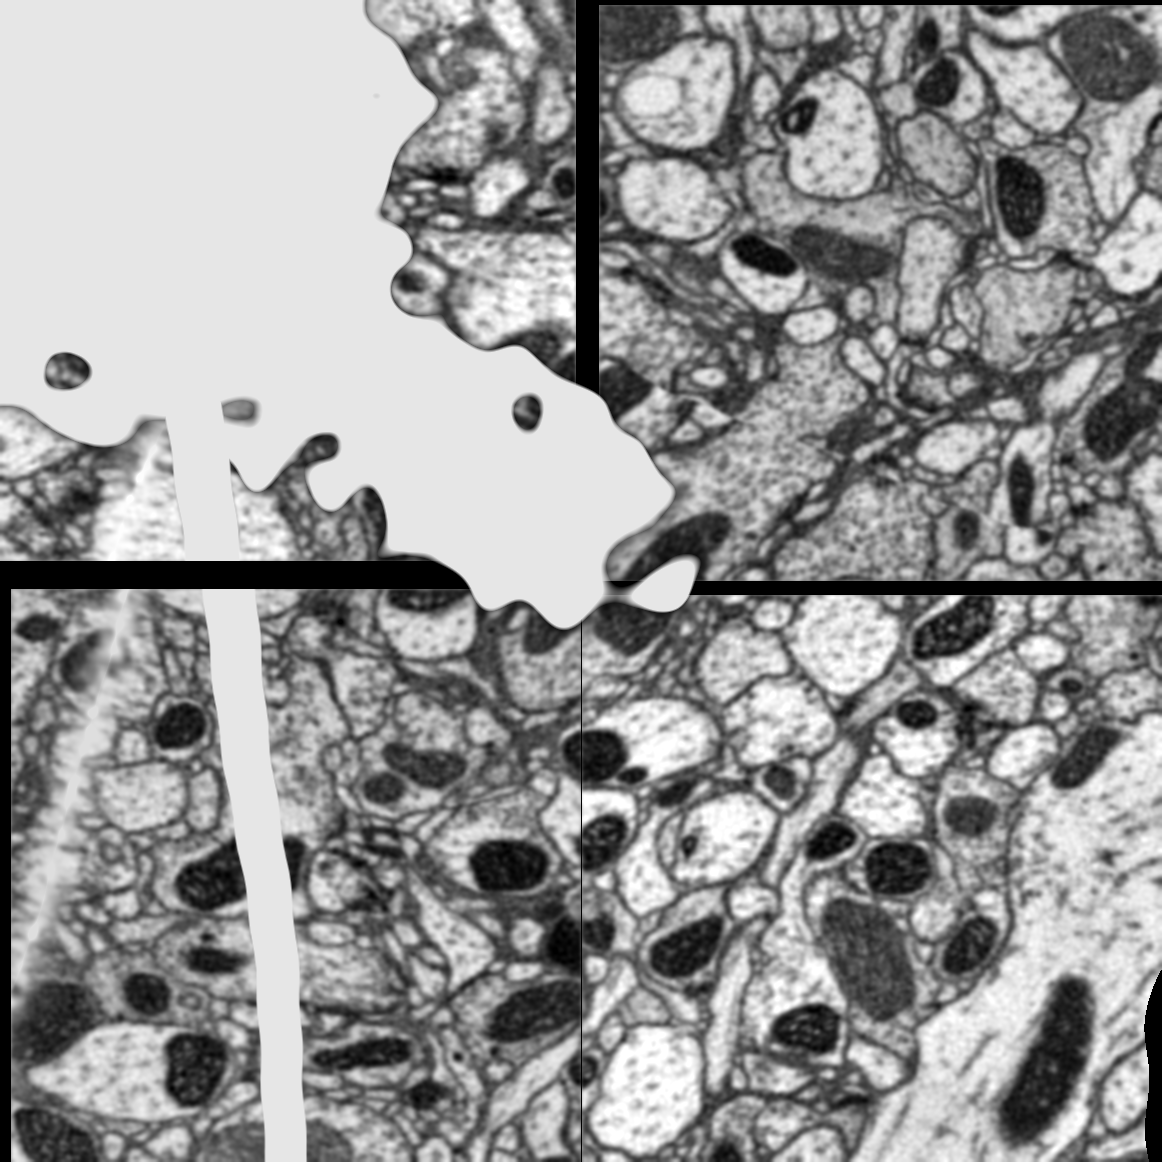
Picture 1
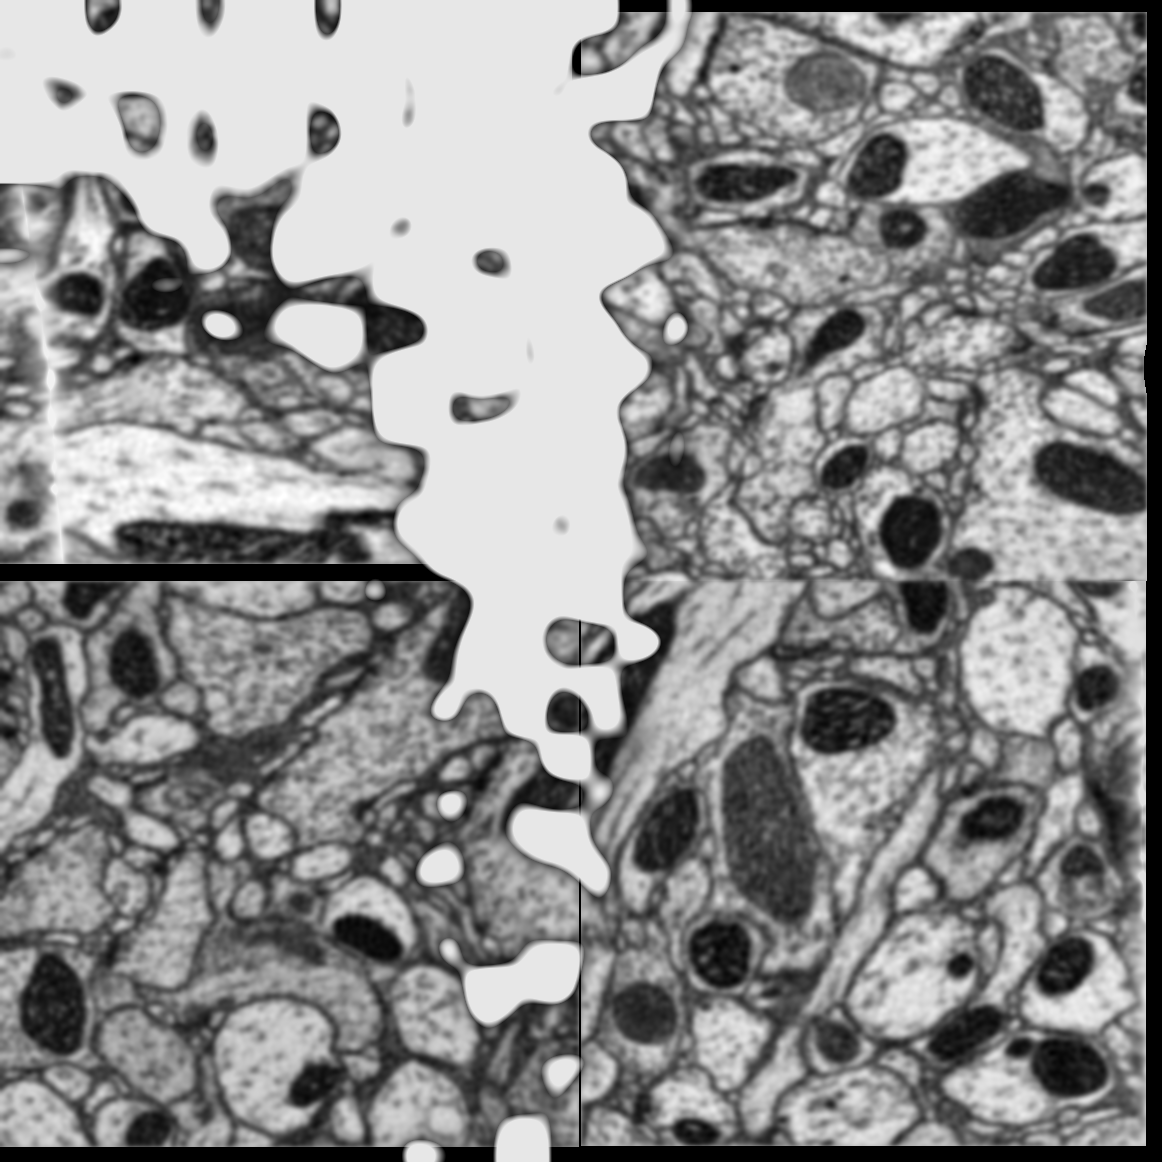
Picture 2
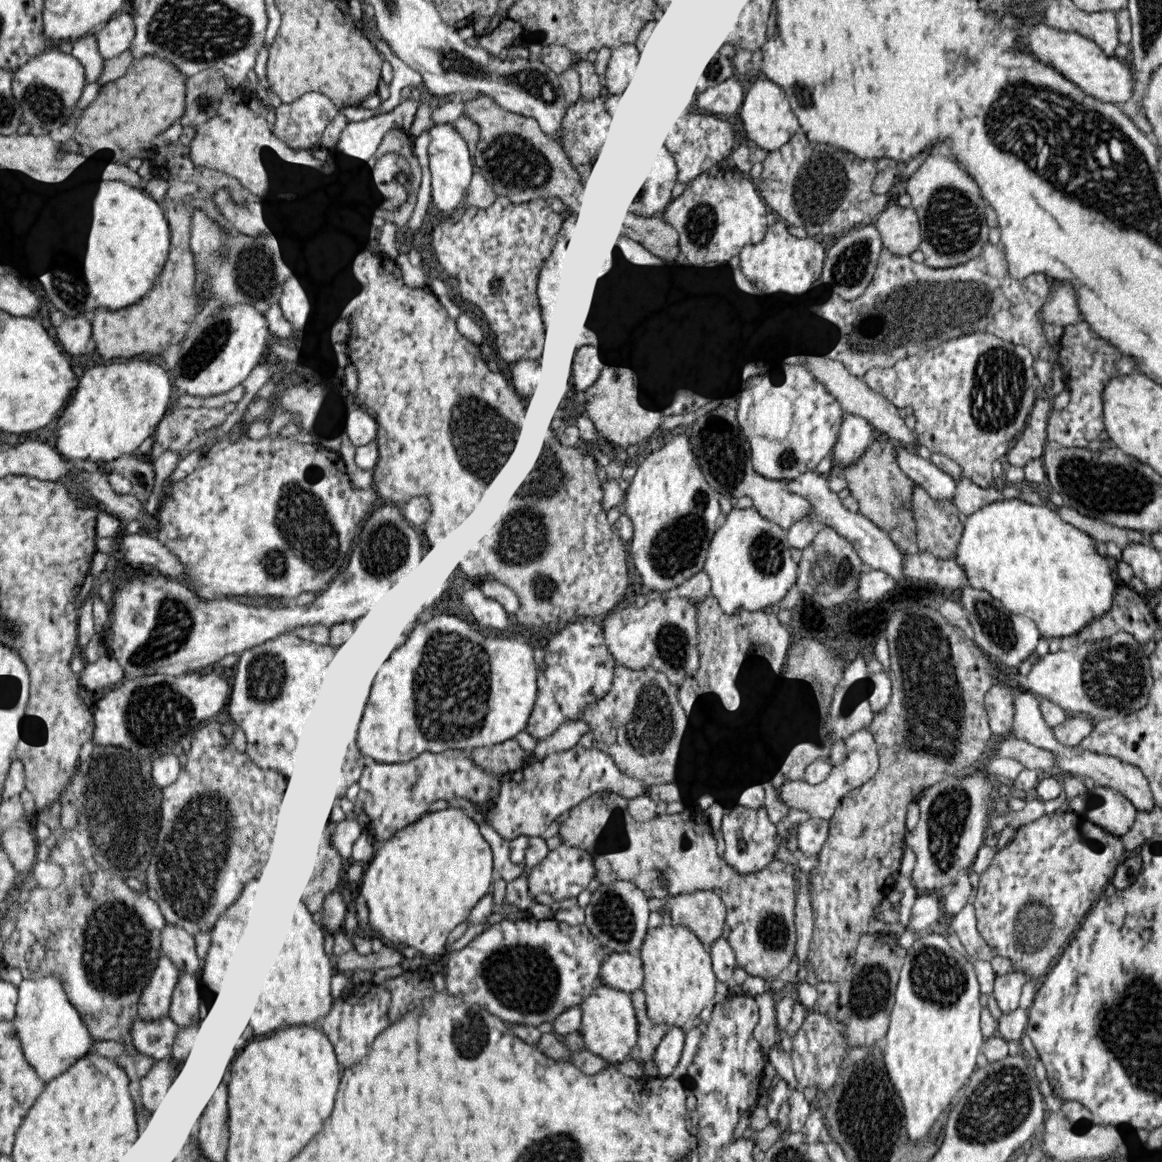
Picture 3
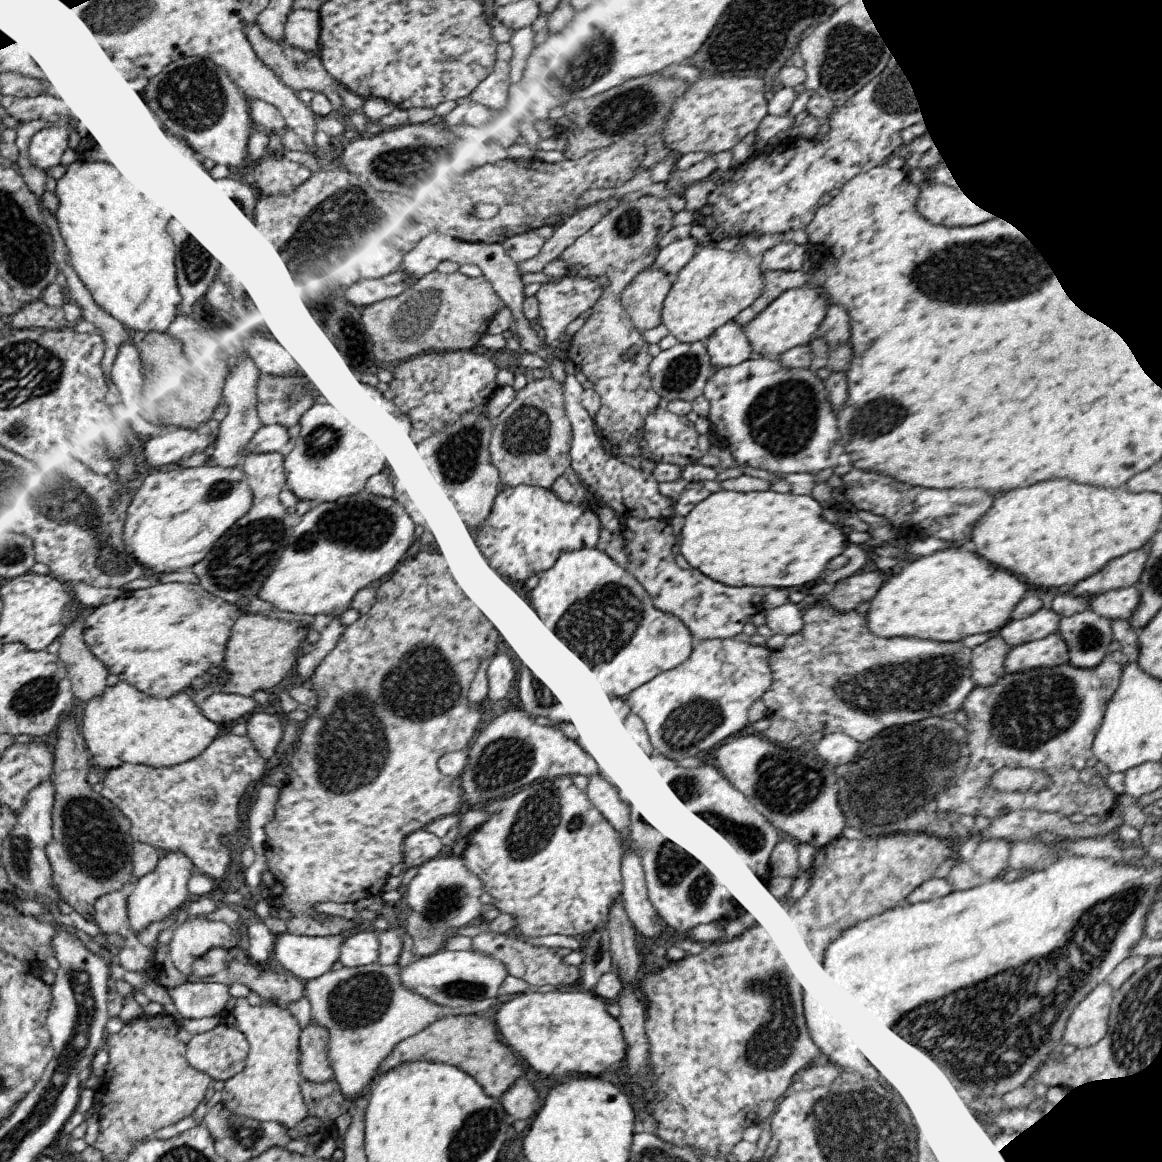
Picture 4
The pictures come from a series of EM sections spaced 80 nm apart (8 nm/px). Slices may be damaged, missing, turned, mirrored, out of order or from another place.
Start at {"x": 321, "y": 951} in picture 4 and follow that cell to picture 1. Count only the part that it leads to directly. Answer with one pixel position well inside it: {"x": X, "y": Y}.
{"x": 857, "y": 354}

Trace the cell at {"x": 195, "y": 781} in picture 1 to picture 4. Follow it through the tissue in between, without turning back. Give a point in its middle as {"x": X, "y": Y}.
{"x": 642, "y": 299}

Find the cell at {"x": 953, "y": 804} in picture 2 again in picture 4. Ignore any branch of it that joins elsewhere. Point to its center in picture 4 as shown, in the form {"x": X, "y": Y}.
{"x": 190, "y": 408}

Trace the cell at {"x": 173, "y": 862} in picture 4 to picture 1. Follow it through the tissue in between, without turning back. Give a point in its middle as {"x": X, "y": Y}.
{"x": 950, "y": 448}

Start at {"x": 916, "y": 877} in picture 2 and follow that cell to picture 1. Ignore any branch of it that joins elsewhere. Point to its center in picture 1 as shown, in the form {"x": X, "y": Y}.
{"x": 744, "y": 904}

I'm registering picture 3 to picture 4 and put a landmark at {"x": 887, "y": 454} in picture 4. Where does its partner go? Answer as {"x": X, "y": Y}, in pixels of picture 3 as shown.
{"x": 431, "y": 1023}

